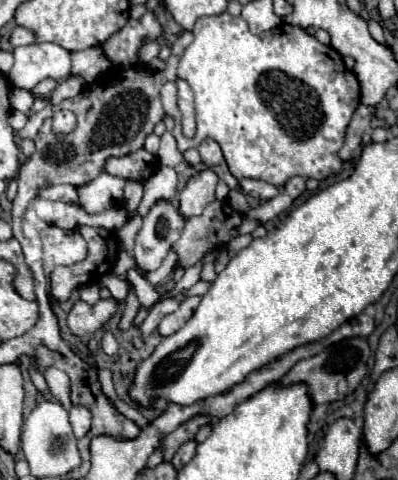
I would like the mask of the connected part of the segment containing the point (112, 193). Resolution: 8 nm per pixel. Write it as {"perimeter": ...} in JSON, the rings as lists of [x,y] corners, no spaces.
{"perimeter":[[[101,172],[95,180],[81,186],[81,208],[87,214],[99,214],[123,206],[123,186],[123,178]]]}

